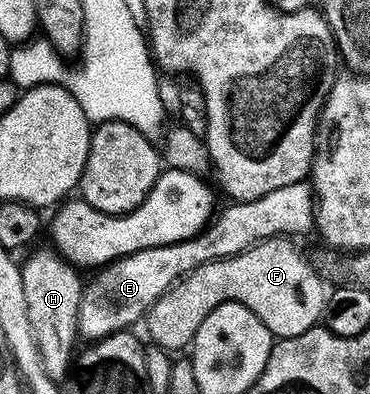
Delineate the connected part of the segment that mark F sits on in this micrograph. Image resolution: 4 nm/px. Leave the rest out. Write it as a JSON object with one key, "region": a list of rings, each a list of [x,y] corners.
{"region":[[[286,235],[270,237],[235,257],[202,265],[177,281],[144,318],[144,326],[150,332],[149,340],[167,351],[182,349],[185,345],[187,348],[196,331],[200,331],[200,323],[225,301],[248,307],[248,311],[255,313],[278,339],[313,329],[324,313],[324,282],[290,241],[293,240]]]}

